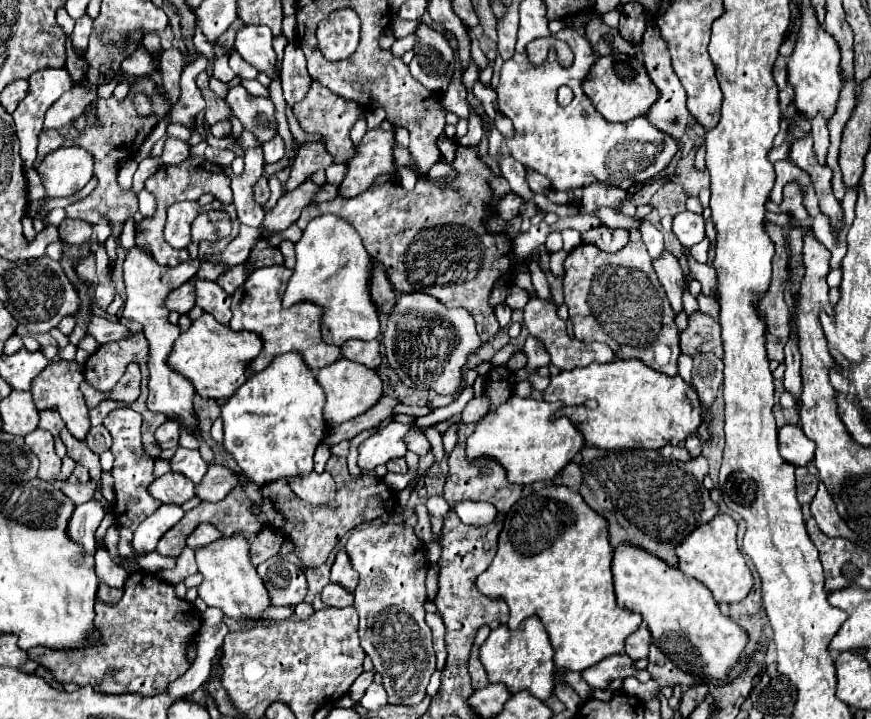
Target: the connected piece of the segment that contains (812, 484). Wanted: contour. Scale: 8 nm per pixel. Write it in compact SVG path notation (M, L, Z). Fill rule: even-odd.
M798 467L796 469L796 485L798 485L798 501L802 505L810 505L816 495L818 477L812 475L806 467Z

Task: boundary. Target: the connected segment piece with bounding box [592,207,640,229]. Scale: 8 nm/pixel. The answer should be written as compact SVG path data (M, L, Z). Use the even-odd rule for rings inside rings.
M600 207L600 209L596 209L592 215L598 217L600 223L606 225L606 227L610 227L610 229L616 229L616 227L630 229L630 227L638 227L638 225L640 225L638 219L626 217L626 215L622 215L622 213L614 213L614 211L608 209L608 207Z

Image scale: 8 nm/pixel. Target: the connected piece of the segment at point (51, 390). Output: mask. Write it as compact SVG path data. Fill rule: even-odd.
M58 359L54 363L50 363L30 385L30 393L34 395L34 405L38 409L54 409L60 413L60 417L64 419L68 431L76 437L76 439L84 439L88 429L90 429L90 419L88 419L88 409L84 405L84 397L78 389L78 385L84 381L84 371L80 365Z

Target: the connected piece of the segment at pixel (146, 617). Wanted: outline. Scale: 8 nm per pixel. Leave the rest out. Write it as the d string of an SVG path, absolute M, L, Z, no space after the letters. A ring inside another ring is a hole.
M142 569L132 571L124 585L124 597L118 603L104 603L98 599L94 609L96 609L94 625L102 631L104 643L98 643L98 647L92 647L92 651L68 653L68 651L54 651L48 647L36 647L28 651L30 659L38 661L40 665L46 665L54 673L58 683L68 683L68 681L76 685L90 683L100 693L138 693L144 697L154 697L166 693L168 685L190 669L192 663L188 661L188 649L196 643L196 635L200 633L202 627L202 617L190 601L176 597L174 587L170 583L158 579L150 571Z

